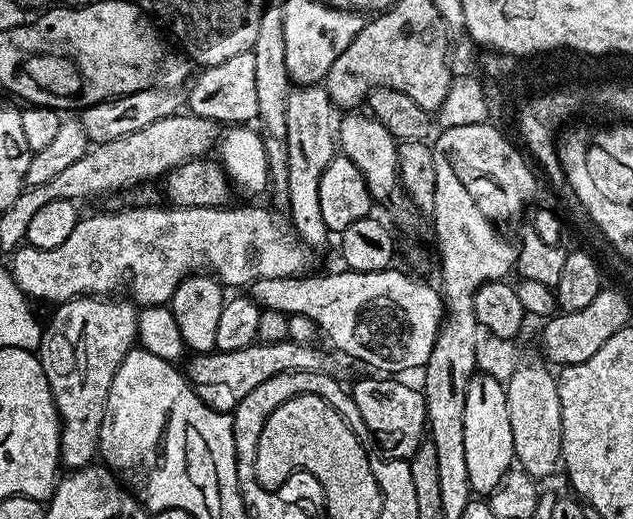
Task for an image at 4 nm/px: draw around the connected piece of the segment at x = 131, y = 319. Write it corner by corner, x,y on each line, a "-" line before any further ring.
83,297
59,303
53,308
54,316
50,324
47,322
42,332
36,354
44,369
44,377
48,377
48,389
54,398
54,408
58,411
58,421
62,425
59,460
66,469
89,467
95,462
99,454
100,425
108,405
108,389
112,389
112,377
116,377
116,369
120,369
124,357
138,339
139,308
129,298
118,298
122,297

